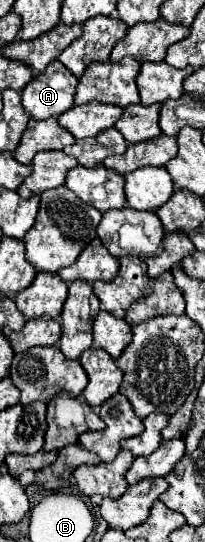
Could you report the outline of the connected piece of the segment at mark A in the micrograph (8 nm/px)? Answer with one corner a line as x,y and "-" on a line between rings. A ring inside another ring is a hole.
59,60
51,62
45,74
39,74
21,92
21,104
33,120
59,118
73,106
77,78
61,66

